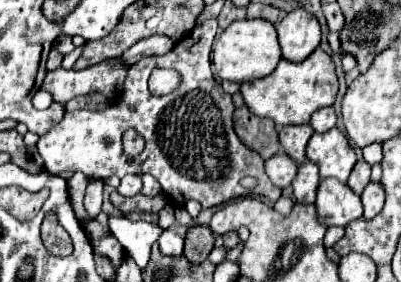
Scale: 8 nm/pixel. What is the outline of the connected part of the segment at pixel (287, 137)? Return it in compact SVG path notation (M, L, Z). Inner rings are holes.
M304 124L304 126L282 126L278 130L280 134L280 144L284 148L284 152L298 164L306 162L306 144L312 136L312 126Z

